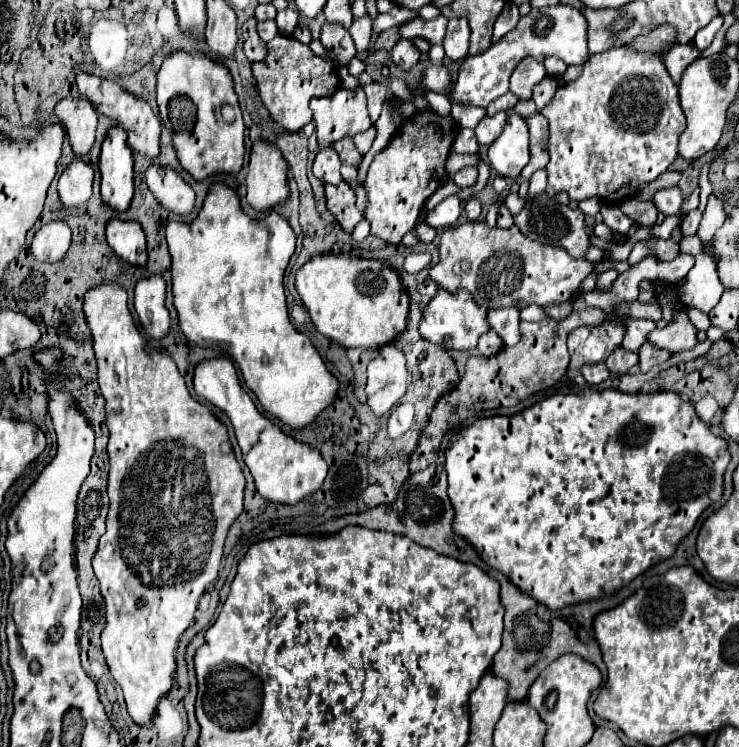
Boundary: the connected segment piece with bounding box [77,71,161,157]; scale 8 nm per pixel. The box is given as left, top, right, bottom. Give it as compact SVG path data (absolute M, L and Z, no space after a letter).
M85 71L77 73L77 87L79 87L79 93L83 97L87 97L97 111L109 115L115 123L119 123L119 125L123 125L127 129L129 145L131 145L131 149L135 153L143 153L143 155L151 155L151 157L159 155L161 121L153 113L149 101L145 101L145 99L129 93L117 81L111 81L111 79L105 79L105 77L97 77L97 75L91 75L91 73L85 73Z

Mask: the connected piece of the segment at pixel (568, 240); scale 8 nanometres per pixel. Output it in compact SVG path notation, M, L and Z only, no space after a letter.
M539 193L535 197L525 199L525 207L513 215L515 225L521 227L521 233L527 235L533 241L539 243L549 243L549 245L559 245L563 247L571 257L583 257L585 251L591 247L591 241L585 231L585 215L581 209L567 207L555 201L555 197L549 197L549 193Z

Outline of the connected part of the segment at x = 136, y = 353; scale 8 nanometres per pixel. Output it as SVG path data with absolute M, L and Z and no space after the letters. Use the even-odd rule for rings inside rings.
M101 281L101 283L97 283L95 287L91 287L85 293L83 313L85 313L85 319L87 319L89 329L91 329L91 337L93 337L93 347L95 347L97 367L99 367L99 387L101 387L101 393L103 393L103 397L107 401L105 403L105 407L107 407L107 427L111 431L109 445L107 445L109 465L111 465L107 493L109 493L111 507L109 507L109 515L107 515L107 531L101 537L99 551L93 557L93 569L95 569L95 575L97 575L99 583L101 583L101 593L103 593L105 611L107 611L107 615L105 615L107 617L107 625L105 625L105 629L101 633L101 643L103 643L103 653L105 653L107 665L111 669L111 675L123 689L127 711L129 711L131 719L137 725L151 725L159 697L163 697L173 685L177 641L179 641L181 633L193 623L193 613L197 609L197 603L199 603L205 587L217 577L217 571L219 571L219 565L221 565L221 557L223 557L223 543L225 543L227 531L229 531L233 521L243 511L245 475L241 471L241 465L235 459L233 447L229 443L227 427L217 419L217 415L213 415L213 411L207 405L201 405L199 401L195 401L189 395L189 391L185 387L185 379L177 371L175 361L167 353L151 347L149 341L145 339L145 335L135 325L135 319L133 319L129 307L127 307L127 291L121 285L113 283L113 281Z

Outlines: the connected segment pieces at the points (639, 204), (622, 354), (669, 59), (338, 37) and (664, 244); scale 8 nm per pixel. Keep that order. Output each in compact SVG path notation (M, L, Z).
M635 197L621 201L619 207L621 207L621 211L625 211L625 215L629 215L637 225L643 225L643 227L651 227L659 215L653 201L641 201Z
M617 347L609 357L607 357L607 367L611 373L617 375L625 375L631 371L631 367L635 367L639 363L639 355L633 351L627 351L623 347Z
M689 43L689 45L675 45L667 55L665 55L665 65L667 71L671 75L671 79L675 83L679 83L681 73L685 71L685 67L689 67L689 63L693 63L699 57L699 49Z
M325 23L321 29L321 43L339 61L339 65L347 65L357 53L349 31L341 23Z
M653 239L649 241L649 245L653 247L655 251L655 257L659 261L673 261L677 255L679 255L679 245L673 241L673 239Z

